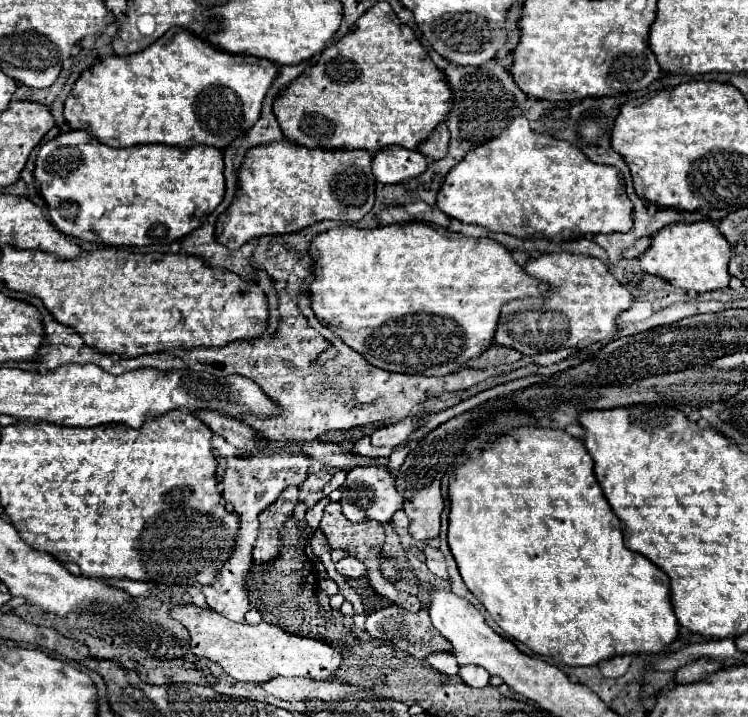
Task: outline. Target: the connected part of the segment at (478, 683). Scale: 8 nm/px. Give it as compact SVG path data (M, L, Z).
M463 666L459 670L459 676L463 678L465 684L469 684L471 688L485 688L489 684L489 672L479 668L479 666Z

